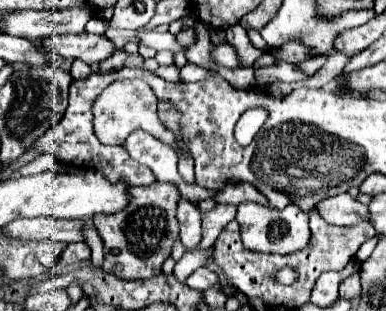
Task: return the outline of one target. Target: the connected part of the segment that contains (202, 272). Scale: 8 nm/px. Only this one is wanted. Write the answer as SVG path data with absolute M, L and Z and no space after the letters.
M197 268L185 282L189 288L197 288L197 290L207 290L211 286L219 284L217 274L213 274L209 268Z

